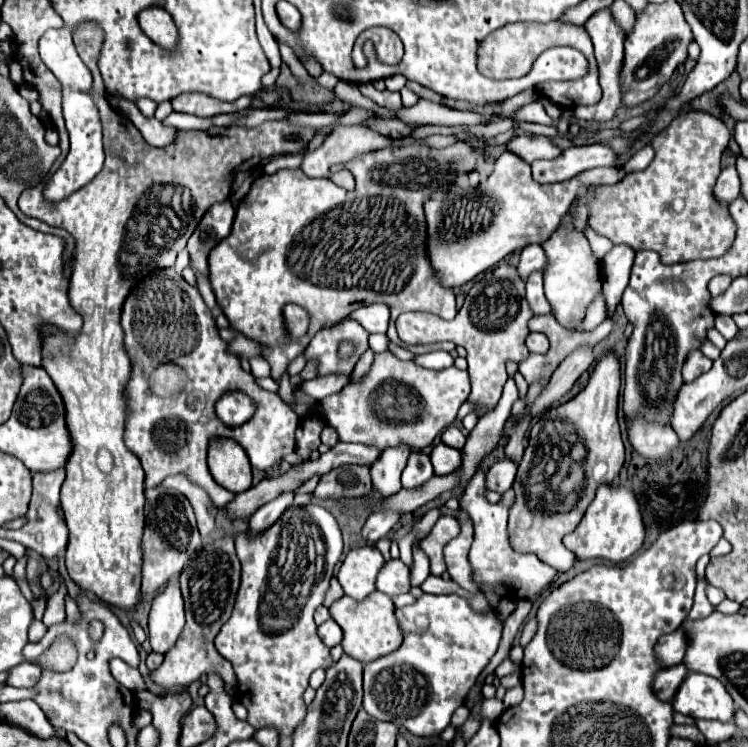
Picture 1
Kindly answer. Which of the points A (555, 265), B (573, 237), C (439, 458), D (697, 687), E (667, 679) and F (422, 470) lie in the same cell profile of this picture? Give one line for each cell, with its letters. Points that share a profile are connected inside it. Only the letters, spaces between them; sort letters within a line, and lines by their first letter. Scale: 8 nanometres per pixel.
A B
C
D
E
F

